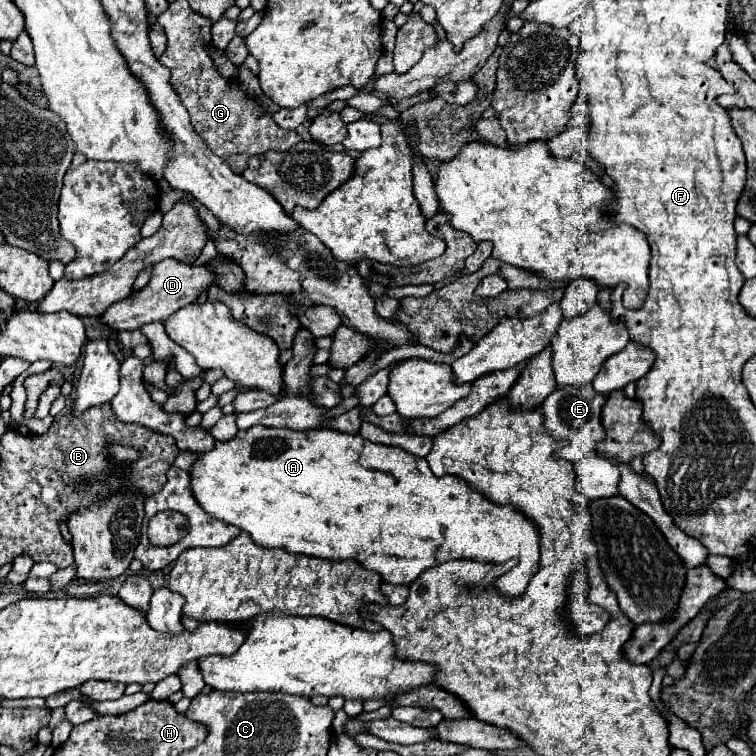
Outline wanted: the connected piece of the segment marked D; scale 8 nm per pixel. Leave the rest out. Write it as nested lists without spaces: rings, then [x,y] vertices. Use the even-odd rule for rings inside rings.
[[[163,261],[161,265],[153,267],[153,275],[143,289],[113,303],[99,317],[99,321],[101,321],[101,325],[107,325],[115,331],[125,331],[125,329],[133,331],[133,329],[139,329],[153,321],[165,321],[165,317],[169,317],[177,309],[197,301],[199,293],[207,291],[209,285],[213,285],[213,283],[215,283],[215,277],[213,277],[213,271],[209,271],[209,265],[193,267],[193,265],[177,265],[177,261]]]

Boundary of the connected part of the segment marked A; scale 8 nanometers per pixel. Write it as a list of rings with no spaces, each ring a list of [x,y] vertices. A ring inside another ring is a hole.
[[[255,425],[247,431],[239,431],[235,439],[227,443],[215,443],[215,449],[209,453],[201,453],[197,463],[191,469],[191,483],[193,483],[193,495],[197,503],[203,507],[205,513],[209,513],[213,519],[225,521],[229,525],[235,525],[251,535],[255,545],[265,547],[265,549],[285,549],[287,553],[301,553],[309,557],[319,557],[319,559],[353,559],[361,567],[377,571],[381,575],[381,581],[393,583],[393,585],[411,585],[423,571],[437,567],[445,561],[451,559],[473,559],[481,563],[505,563],[509,559],[517,559],[517,565],[497,577],[493,581],[493,587],[507,597],[521,597],[531,581],[531,577],[537,573],[537,527],[533,525],[531,519],[527,519],[521,511],[517,511],[511,505],[497,505],[489,501],[485,495],[479,491],[471,489],[467,481],[455,477],[455,475],[445,475],[445,477],[435,477],[423,457],[415,457],[401,447],[389,447],[389,445],[377,445],[361,435],[347,435],[339,433],[333,429],[309,429],[309,431],[293,431],[293,429],[271,429],[265,425]]]

